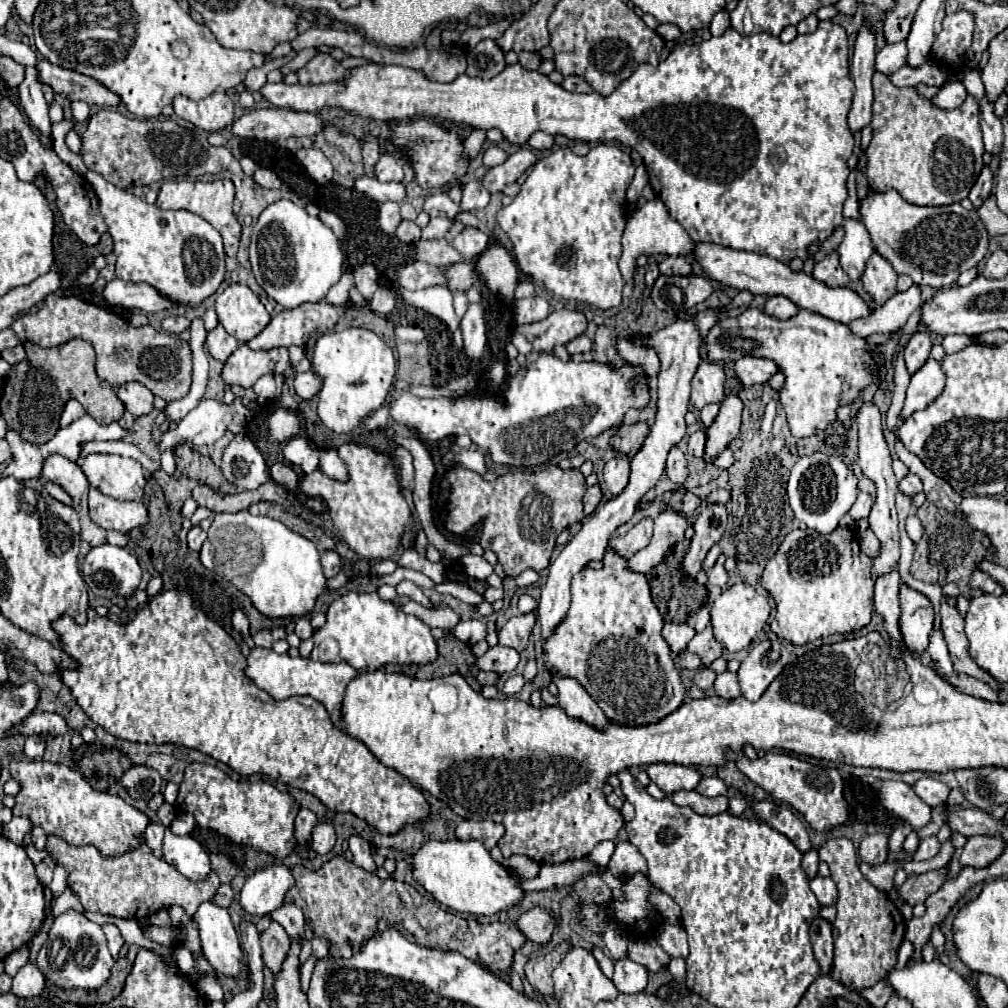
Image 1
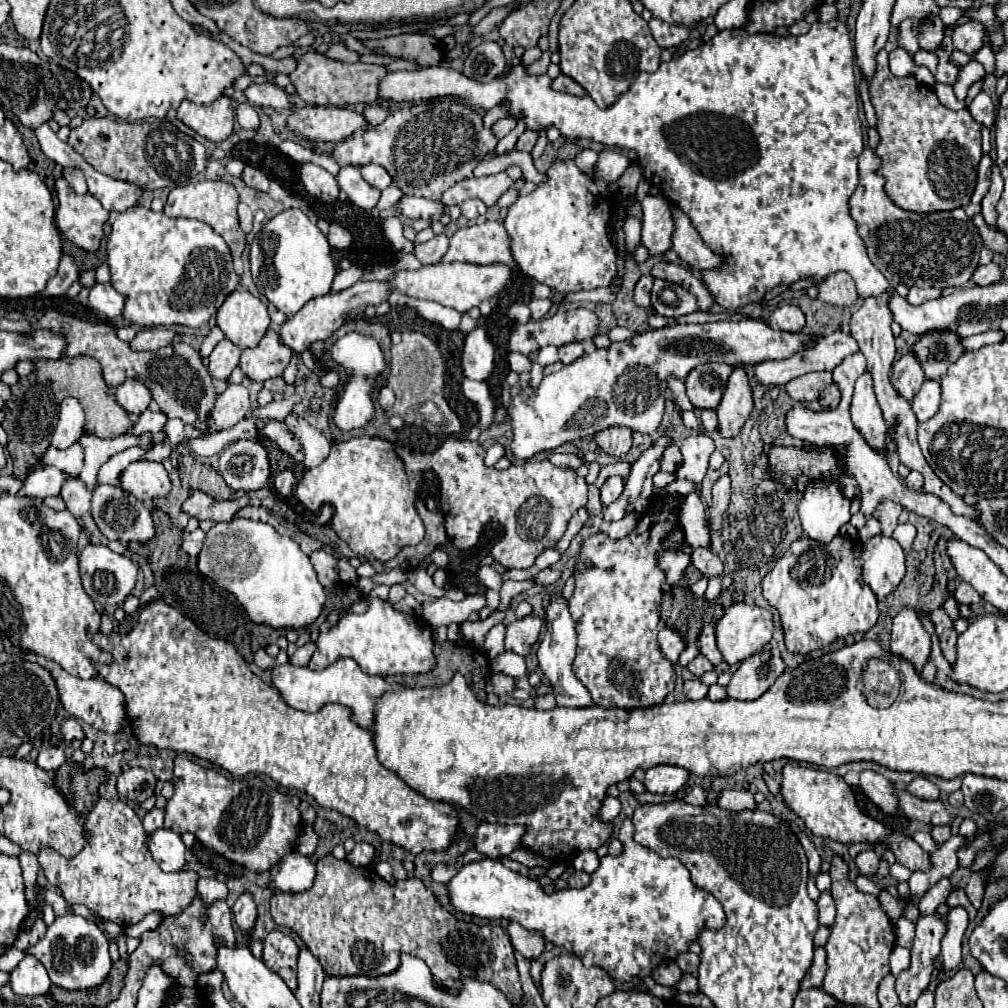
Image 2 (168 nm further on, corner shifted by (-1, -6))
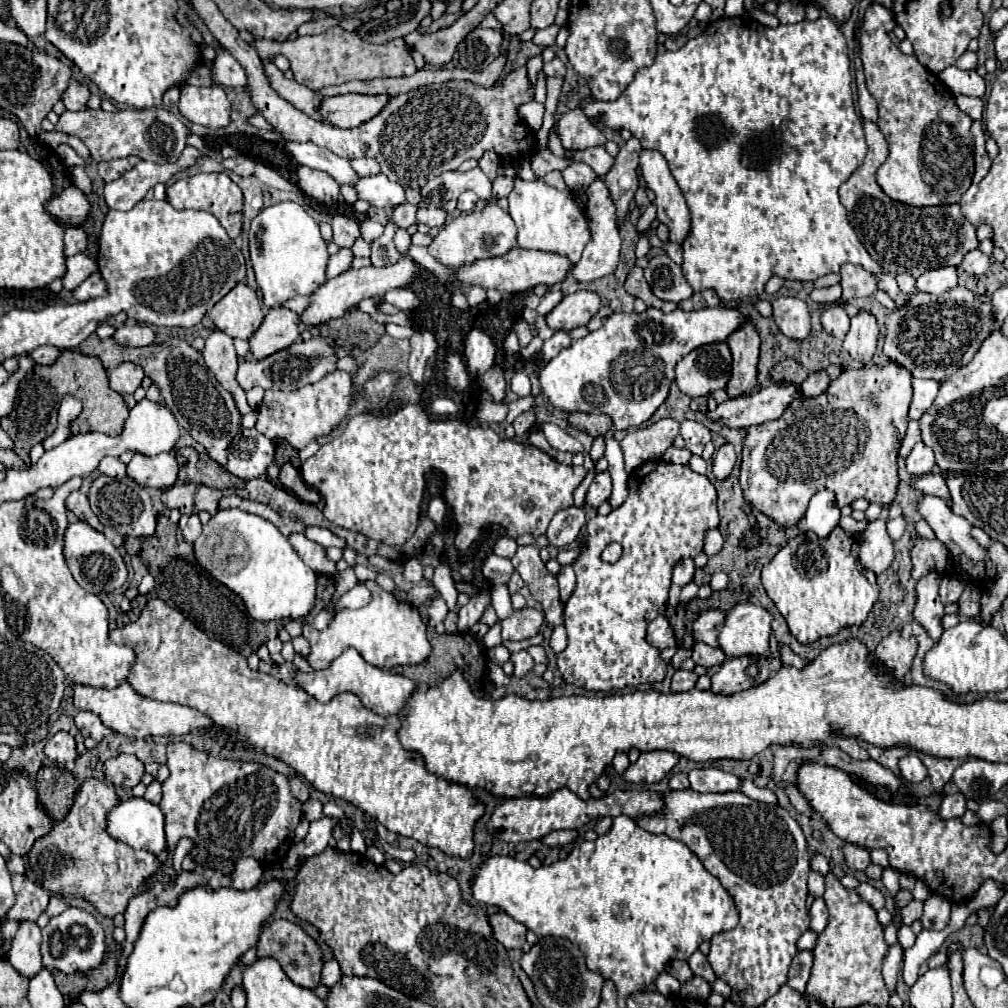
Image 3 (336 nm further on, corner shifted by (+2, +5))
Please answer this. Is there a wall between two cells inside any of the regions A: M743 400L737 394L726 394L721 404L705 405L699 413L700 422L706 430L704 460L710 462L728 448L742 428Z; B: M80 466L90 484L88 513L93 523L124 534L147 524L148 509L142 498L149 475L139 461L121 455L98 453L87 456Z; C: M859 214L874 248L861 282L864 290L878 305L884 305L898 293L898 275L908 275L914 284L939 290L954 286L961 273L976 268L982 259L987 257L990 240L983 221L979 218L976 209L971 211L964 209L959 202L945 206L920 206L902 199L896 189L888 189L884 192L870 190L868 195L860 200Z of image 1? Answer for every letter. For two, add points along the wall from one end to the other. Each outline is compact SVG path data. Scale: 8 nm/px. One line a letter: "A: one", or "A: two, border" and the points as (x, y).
A: two, border (720, 404), (712, 422), (705, 429)
B: two, border (90, 488), (94, 487), (120, 500), (141, 500)
C: two, border (874, 251), (876, 250), (898, 274)

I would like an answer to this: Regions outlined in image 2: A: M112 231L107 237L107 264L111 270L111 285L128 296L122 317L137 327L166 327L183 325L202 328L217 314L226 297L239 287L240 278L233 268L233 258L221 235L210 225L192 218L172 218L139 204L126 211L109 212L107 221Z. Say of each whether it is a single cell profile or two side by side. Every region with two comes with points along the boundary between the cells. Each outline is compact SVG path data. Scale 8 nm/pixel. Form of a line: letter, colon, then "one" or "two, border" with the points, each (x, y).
A: one

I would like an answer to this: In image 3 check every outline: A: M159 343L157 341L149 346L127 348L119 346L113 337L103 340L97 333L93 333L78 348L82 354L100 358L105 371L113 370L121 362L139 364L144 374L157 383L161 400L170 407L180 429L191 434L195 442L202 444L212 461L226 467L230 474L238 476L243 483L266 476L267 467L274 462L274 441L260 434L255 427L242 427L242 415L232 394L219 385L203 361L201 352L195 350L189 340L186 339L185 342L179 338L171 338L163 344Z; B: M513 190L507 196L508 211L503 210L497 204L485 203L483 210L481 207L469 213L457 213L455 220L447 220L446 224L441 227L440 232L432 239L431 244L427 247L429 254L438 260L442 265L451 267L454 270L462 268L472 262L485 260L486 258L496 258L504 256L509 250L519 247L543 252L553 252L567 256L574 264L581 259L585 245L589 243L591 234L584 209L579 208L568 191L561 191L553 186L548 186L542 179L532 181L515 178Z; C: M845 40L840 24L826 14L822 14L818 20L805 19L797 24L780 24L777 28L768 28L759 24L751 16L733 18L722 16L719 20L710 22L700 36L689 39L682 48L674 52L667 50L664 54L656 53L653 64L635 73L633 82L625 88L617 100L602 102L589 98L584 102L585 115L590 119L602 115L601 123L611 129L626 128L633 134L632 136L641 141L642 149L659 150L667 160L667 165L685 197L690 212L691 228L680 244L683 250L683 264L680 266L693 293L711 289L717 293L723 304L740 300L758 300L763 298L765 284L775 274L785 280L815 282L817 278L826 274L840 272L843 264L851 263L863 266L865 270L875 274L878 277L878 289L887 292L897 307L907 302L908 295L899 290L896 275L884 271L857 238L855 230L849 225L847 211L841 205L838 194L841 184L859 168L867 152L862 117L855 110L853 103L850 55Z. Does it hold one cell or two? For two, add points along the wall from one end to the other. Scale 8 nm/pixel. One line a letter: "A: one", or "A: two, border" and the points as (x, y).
A: two, border (241, 426), (228, 445), (226, 466)
B: two, border (508, 210), (516, 229), (516, 242), (518, 246)
C: one

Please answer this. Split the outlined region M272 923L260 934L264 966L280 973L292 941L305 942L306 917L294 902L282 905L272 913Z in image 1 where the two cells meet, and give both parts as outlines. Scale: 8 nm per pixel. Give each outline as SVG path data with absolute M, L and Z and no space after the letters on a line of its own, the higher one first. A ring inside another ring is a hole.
M294 902L282 905L276 911L273 911L271 920L282 925L290 941L305 942L306 940L306 917Z
M272 920L268 929L260 934L260 942L264 966L273 974L280 973L292 943L289 935L282 925Z

